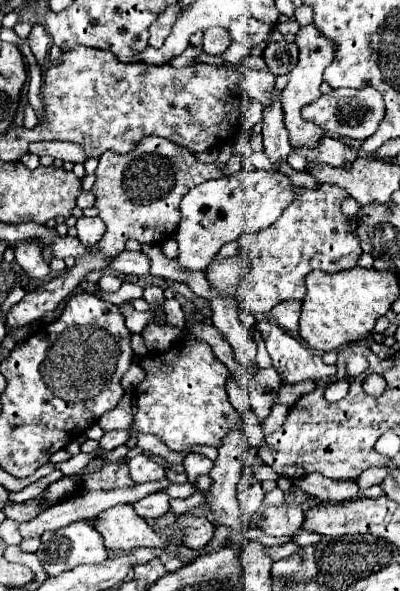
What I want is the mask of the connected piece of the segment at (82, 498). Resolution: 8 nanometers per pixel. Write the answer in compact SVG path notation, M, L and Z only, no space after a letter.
M163 479L163 481L157 481L157 483L145 483L145 485L135 485L135 487L127 487L127 489L115 489L115 491L91 491L87 495L79 495L79 497L71 497L71 499L65 499L53 507L49 507L47 511L43 511L41 515L37 515L35 519L27 521L27 523L19 523L19 531L23 537L39 537L41 533L45 531L55 531L59 527L65 527L69 523L75 523L75 521L89 521L93 517L97 517L101 511L107 511L115 505L121 505L121 503L135 503L143 497L147 497L149 493L155 493L155 491L161 491L163 487L171 485L169 479Z

